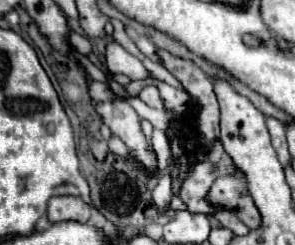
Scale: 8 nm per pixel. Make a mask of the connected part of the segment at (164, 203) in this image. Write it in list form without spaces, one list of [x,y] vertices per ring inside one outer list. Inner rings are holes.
[[[163,174],[159,178],[155,190],[153,190],[153,200],[155,200],[155,204],[159,206],[161,212],[165,212],[167,206],[169,206],[169,200],[171,200],[171,182],[173,182],[171,174]]]

